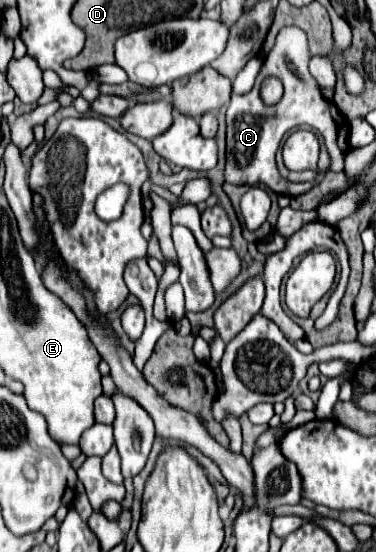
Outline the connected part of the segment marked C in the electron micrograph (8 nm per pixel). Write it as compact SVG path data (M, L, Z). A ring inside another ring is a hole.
M281 34L277 36L275 48L273 52L269 52L265 56L265 64L261 74L257 76L257 84L251 92L247 94L233 94L229 108L227 108L227 166L225 166L225 180L231 184L263 184L269 190L273 190L275 194L283 194L283 196L299 196L305 194L313 182L289 182L287 178L283 178L277 170L277 150L279 144L285 136L285 130L291 130L295 126L311 126L317 128L323 138L325 138L325 146L331 154L331 170L333 172L341 172L343 170L343 160L349 152L349 124L345 120L345 116L341 116L341 112L337 110L337 106L329 100L325 100L319 90L315 80L297 70L293 66L293 70L287 66L287 56L281 50ZM269 76L277 76L283 82L283 96L277 104L267 106L261 100L261 84L265 78Z

